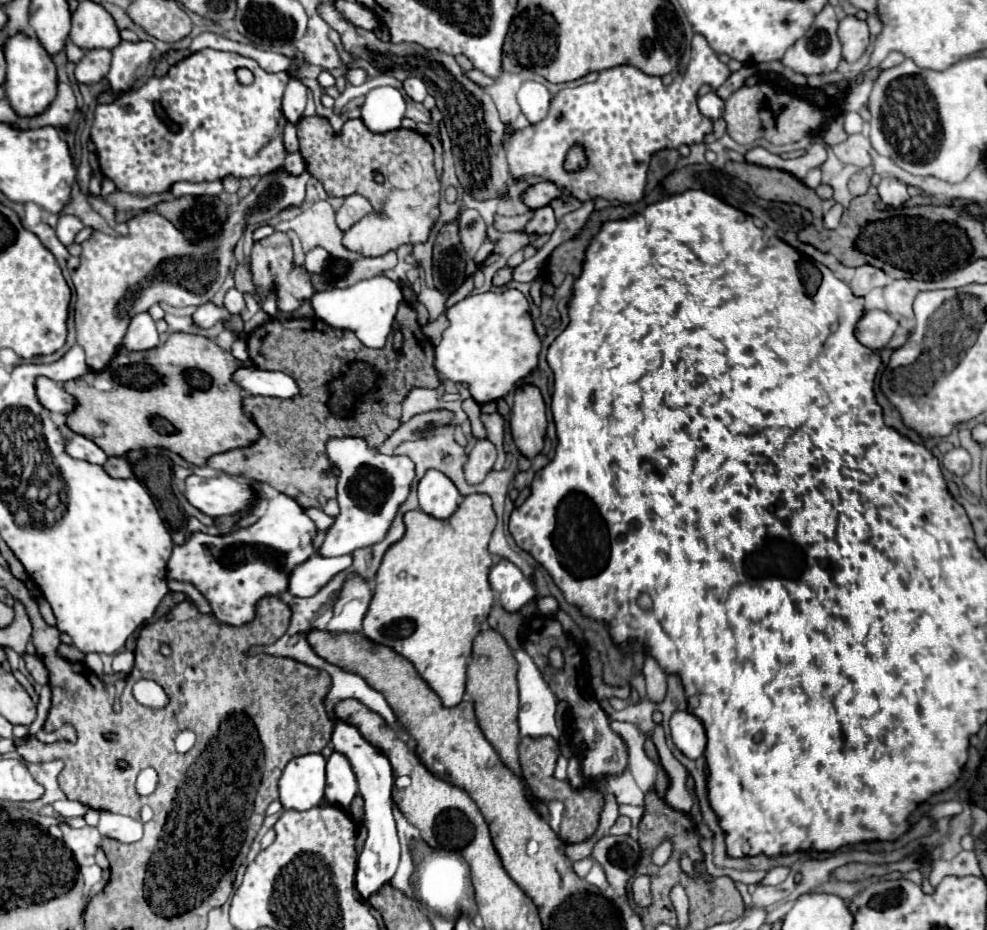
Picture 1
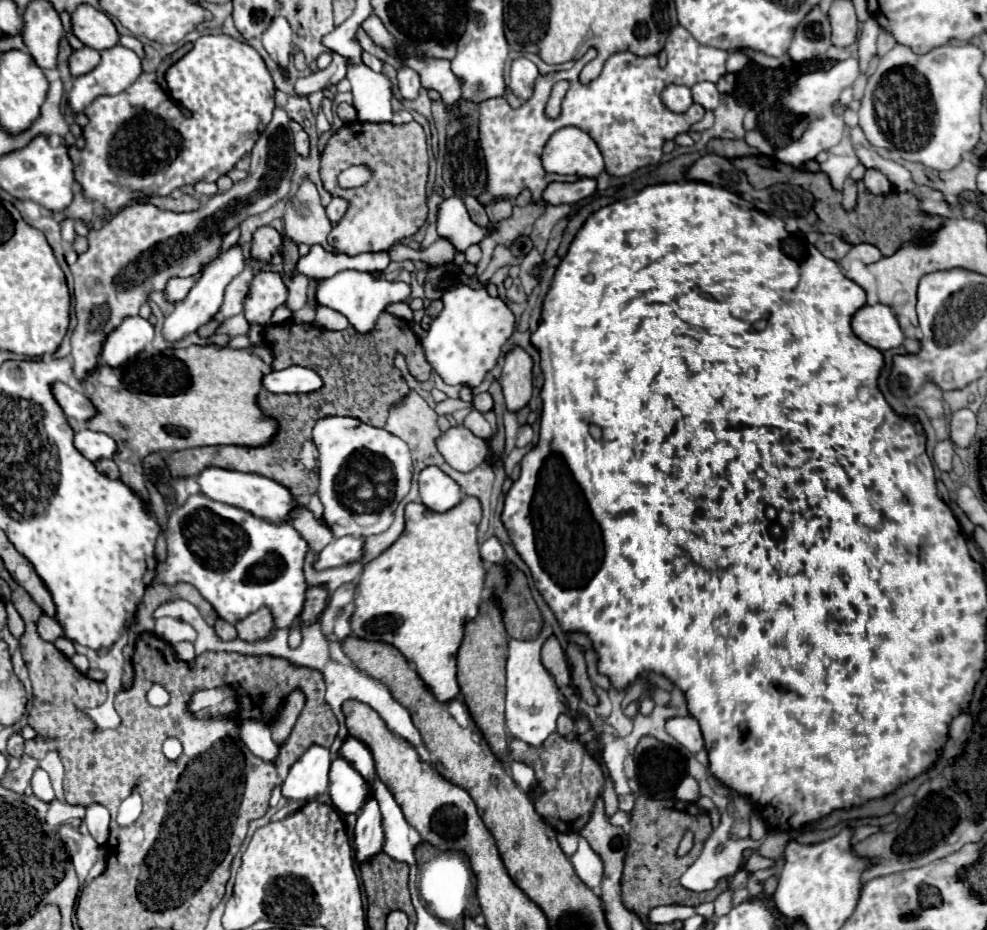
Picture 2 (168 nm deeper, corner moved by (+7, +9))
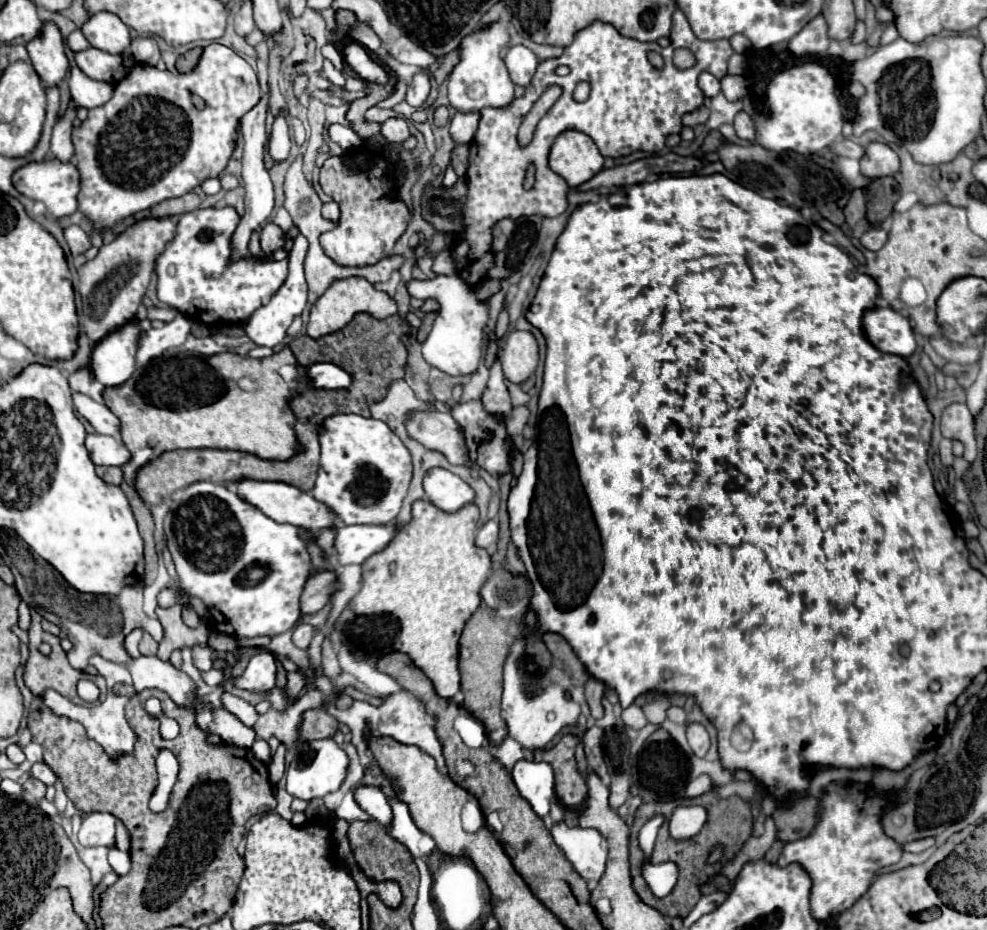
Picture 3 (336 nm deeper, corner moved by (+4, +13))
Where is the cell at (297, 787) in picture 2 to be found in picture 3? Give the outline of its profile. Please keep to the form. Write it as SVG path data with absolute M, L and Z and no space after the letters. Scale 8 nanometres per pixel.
M323 738L323 740L313 740L297 752L293 762L287 768L287 792L295 798L301 800L313 800L313 798L323 798L325 794L337 790L341 782L345 780L347 772L347 754L337 746L333 738Z

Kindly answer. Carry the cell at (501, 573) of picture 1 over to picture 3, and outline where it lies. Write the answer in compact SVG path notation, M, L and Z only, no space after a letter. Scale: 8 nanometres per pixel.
M489 520L477 534L475 544L479 548L489 548L493 544L497 544L497 534L499 534L499 522L497 520Z

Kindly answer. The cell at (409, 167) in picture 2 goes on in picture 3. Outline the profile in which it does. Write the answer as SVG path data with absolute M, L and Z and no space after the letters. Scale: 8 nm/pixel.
M361 146L361 152L369 154L367 168L355 170L347 162L347 154L329 156L321 166L319 184L325 194L329 194L341 206L341 218L331 232L321 236L321 246L327 256L343 266L365 266L375 264L381 258L393 254L393 246L399 236L407 230L413 214L409 206L395 196L395 182L389 176L389 162L375 150Z

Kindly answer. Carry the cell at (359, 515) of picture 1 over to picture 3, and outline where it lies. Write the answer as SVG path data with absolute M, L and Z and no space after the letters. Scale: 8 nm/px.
M335 414L319 428L321 462L311 494L343 524L391 524L411 482L411 454L401 438L381 420L359 414Z

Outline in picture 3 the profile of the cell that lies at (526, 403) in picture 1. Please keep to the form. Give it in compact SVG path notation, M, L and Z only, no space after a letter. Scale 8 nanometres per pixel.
M511 332L503 346L503 374L513 384L523 384L537 368L537 340L531 332Z

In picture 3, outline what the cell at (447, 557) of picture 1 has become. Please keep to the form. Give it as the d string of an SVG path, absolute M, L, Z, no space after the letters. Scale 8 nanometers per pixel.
M417 500L411 514L411 522L393 536L387 548L363 562L363 586L335 622L357 652L371 656L377 656L377 652L405 652L427 674L439 696L453 698L459 692L459 636L465 622L481 604L479 590L489 578L491 558L487 550L475 546L479 520L479 508L475 504L467 504L455 512L443 512L429 500Z

